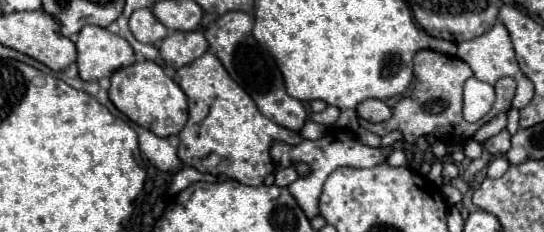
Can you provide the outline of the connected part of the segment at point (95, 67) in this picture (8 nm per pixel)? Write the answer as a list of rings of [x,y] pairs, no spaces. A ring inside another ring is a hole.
[[[84,26],[78,32],[76,50],[76,64],[82,80],[98,80],[136,62],[132,46],[118,34],[100,26]]]

